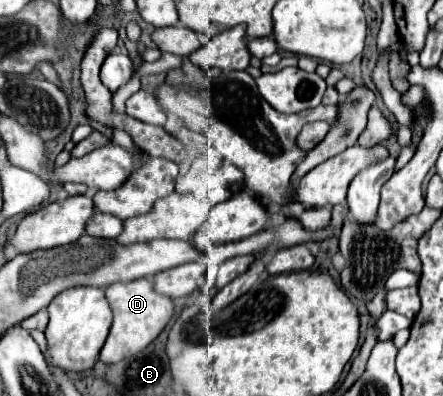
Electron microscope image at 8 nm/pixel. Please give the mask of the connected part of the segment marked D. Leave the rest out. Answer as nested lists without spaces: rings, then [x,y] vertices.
[[[138,279],[138,281],[128,281],[128,283],[118,281],[106,287],[106,299],[114,311],[114,323],[100,351],[100,361],[104,363],[118,363],[142,351],[164,331],[164,327],[174,315],[174,301],[166,295],[156,293],[152,279]]]

